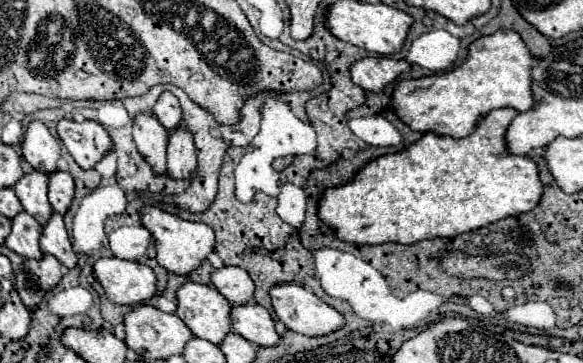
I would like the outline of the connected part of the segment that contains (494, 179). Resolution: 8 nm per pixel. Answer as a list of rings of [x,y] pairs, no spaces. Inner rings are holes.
[[[512,108],[492,110],[466,138],[454,140],[428,132],[418,142],[406,146],[400,152],[384,154],[366,162],[350,182],[324,188],[322,200],[318,202],[318,218],[326,226],[334,228],[334,236],[344,242],[416,244],[420,240],[442,236],[456,238],[458,234],[478,230],[506,216],[530,212],[542,196],[542,184],[538,178],[538,168],[530,158],[506,154],[504,134],[516,114],[518,112]]]

